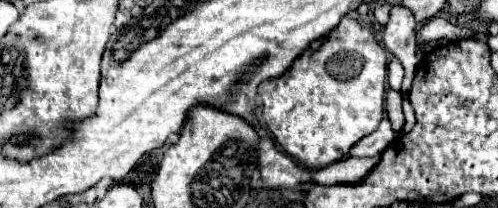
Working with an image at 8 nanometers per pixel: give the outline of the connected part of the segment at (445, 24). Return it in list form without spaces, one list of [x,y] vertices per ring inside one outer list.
[[[433,17],[431,21],[425,21],[417,29],[417,41],[419,43],[427,43],[433,39],[441,39],[441,37],[449,37],[449,39],[457,41],[457,39],[465,39],[471,35],[473,35],[473,31],[469,27],[451,23],[449,19],[443,19],[443,17]]]

